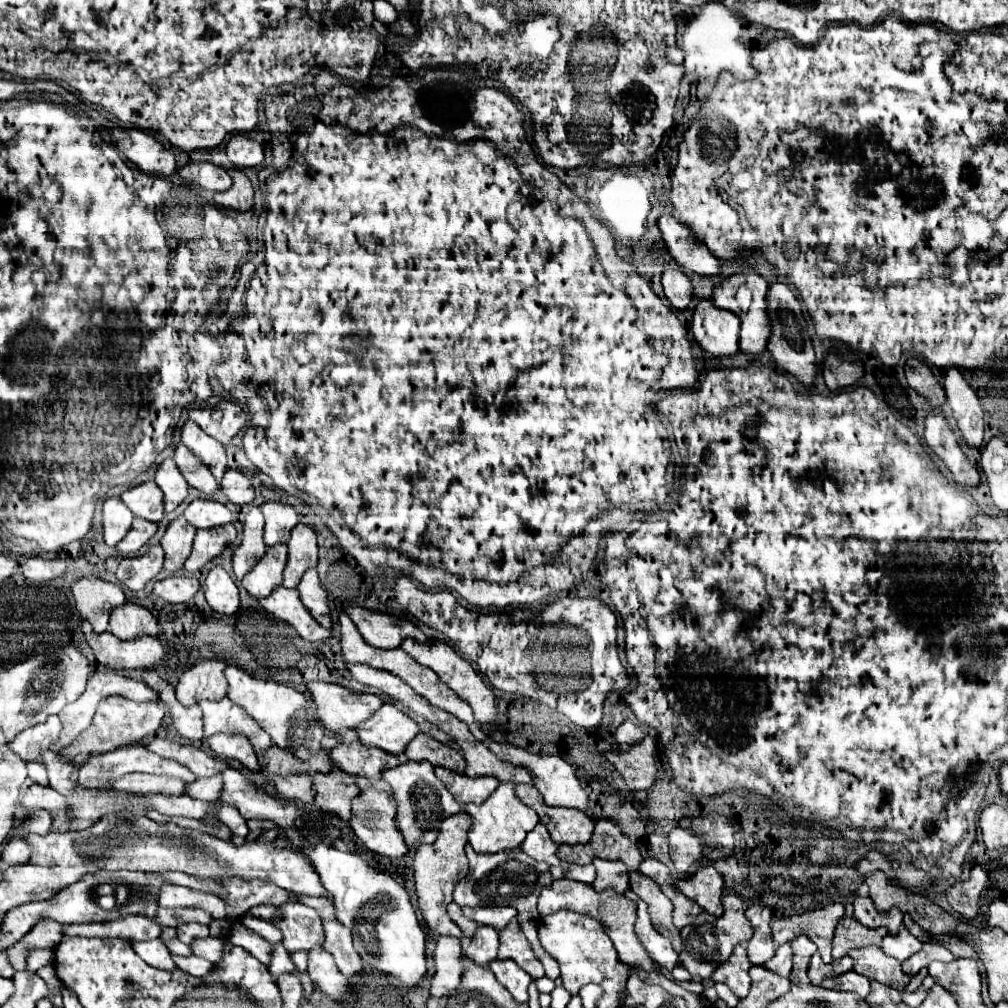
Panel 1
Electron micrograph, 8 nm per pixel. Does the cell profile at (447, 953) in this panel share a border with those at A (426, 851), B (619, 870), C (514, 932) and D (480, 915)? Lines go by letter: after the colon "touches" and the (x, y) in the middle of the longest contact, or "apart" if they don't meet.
A: touches (450, 935)
B: apart
C: apart
D: apart

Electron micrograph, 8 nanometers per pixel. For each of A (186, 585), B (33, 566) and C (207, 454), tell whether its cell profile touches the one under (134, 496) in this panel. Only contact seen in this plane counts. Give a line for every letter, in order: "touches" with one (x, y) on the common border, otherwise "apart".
A: apart
B: apart
C: apart

